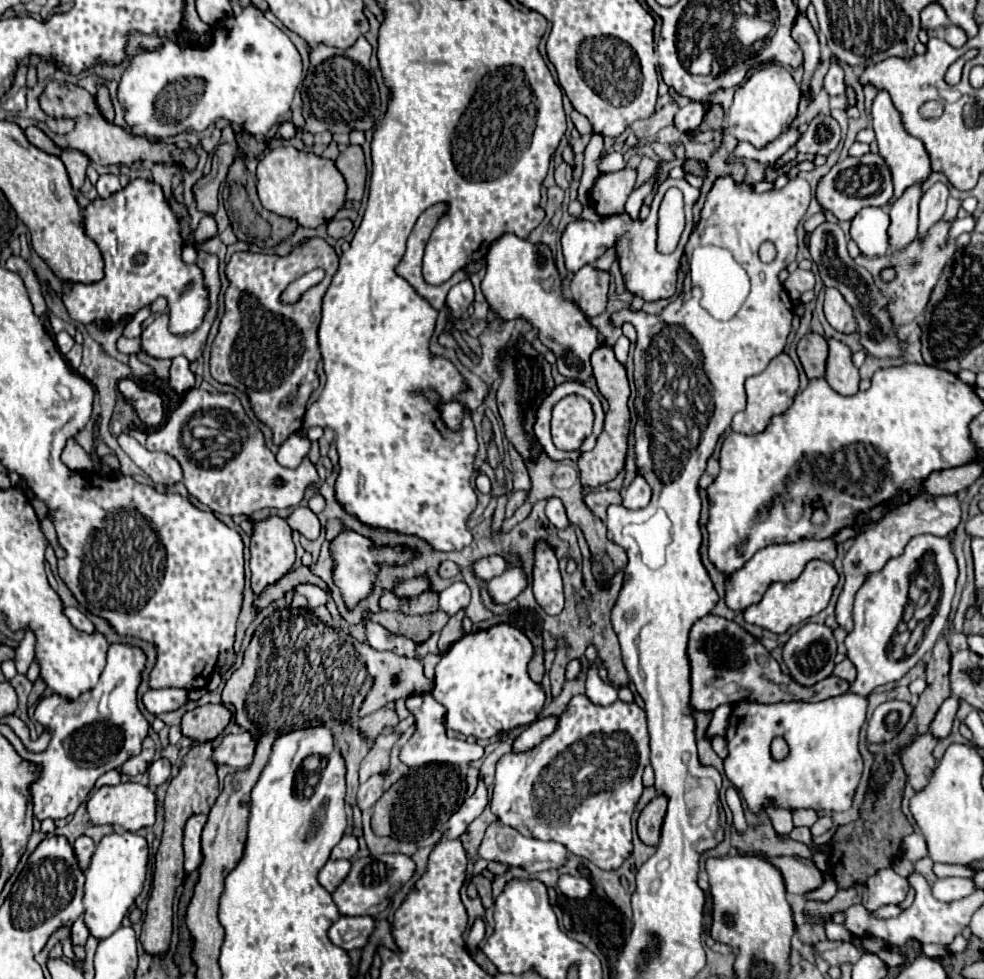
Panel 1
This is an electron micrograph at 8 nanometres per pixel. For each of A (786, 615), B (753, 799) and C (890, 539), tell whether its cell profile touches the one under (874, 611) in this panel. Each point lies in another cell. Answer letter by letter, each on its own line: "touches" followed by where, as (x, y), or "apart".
A: apart
B: touches (858, 695)
C: touches (884, 567)

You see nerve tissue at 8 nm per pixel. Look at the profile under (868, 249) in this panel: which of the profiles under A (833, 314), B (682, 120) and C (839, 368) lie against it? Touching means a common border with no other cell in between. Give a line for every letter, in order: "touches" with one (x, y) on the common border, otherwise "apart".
A: apart
B: apart
C: apart

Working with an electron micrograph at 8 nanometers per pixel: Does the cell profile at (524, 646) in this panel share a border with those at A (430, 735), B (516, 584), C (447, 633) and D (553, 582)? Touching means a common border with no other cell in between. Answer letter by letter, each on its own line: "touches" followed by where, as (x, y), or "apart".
A: touches (442, 706)
B: apart
C: touches (451, 644)
D: apart

